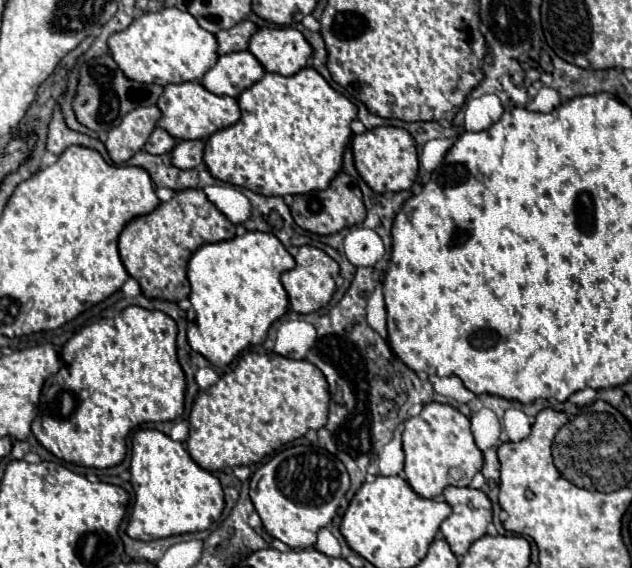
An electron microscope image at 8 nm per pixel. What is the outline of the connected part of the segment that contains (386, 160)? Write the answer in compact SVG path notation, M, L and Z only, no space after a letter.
M377 127L371 131L365 131L363 135L353 137L353 159L355 159L355 169L361 175L361 179L377 193L385 191L403 191L411 189L419 161L417 161L417 149L415 141L405 129L399 127Z

